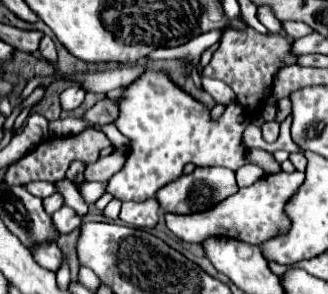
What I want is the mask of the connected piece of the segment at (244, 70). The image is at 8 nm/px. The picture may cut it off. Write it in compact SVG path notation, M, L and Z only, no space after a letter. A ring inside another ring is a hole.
M248 27L246 31L226 29L218 41L218 49L212 53L210 63L204 67L206 77L222 79L236 93L238 105L244 107L248 115L254 115L260 109L266 87L272 85L274 75L284 67L296 63L296 57L290 55L290 41L282 35L262 35Z

